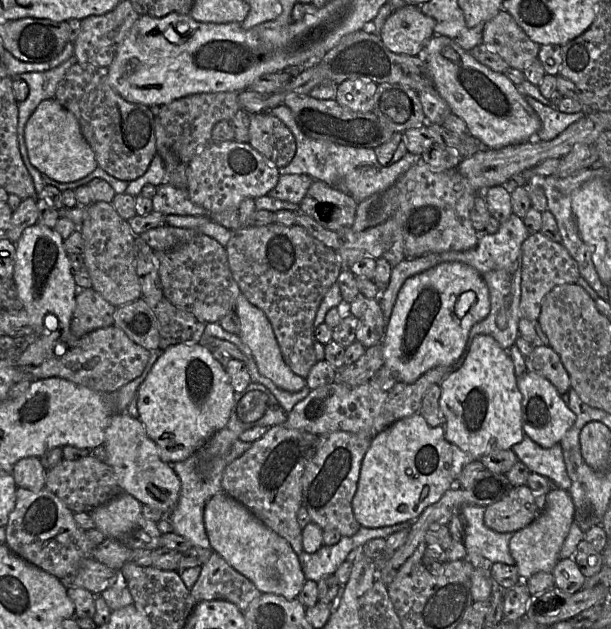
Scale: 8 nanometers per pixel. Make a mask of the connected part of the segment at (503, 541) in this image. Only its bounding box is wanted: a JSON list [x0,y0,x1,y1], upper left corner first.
[461,505,515,567]

